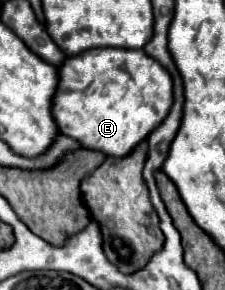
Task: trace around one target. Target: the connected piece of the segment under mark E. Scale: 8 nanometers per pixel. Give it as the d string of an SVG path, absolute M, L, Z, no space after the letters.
M91 48L83 50L75 56L67 56L61 66L57 66L57 92L53 98L53 120L59 126L59 132L77 140L83 148L99 150L107 156L127 156L139 140L167 116L167 108L171 108L171 76L169 72L151 56L145 56L143 50L123 50L123 48Z

